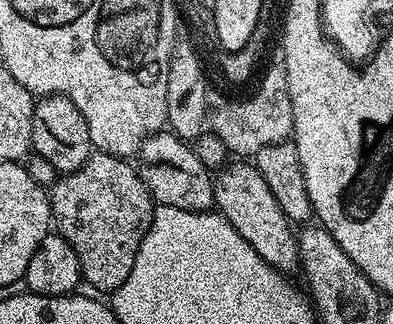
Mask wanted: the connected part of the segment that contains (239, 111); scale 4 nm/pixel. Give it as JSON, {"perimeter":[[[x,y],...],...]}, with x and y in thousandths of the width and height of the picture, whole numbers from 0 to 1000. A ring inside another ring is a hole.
{"perimeter":[[[690,194],[677,225],[667,235],[667,262],[656,272],[649,296],[636,296],[628,309],[616,309],[608,321],[585,321],[578,333],[565,333],[555,349],[542,349],[539,395],[545,407],[565,429],[565,444],[585,469],[598,469],[598,485],[636,488],[646,472],[662,466],[684,444],[712,444],[740,429],[748,404],[748,355],[743,352],[743,302],[733,290],[733,241],[718,225],[707,201]]]}

